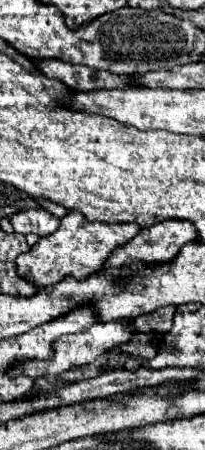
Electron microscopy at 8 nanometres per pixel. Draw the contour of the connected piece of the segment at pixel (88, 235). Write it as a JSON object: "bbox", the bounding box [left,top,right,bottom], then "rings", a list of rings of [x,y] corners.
{"bbox":[16,212,140,288],"rings":[[[68,212],[54,234],[40,238],[30,252],[24,252],[16,258],[18,276],[32,282],[36,288],[58,284],[62,278],[72,276],[76,280],[86,280],[90,274],[100,272],[102,264],[108,260],[116,246],[126,244],[140,232],[140,226],[134,222],[128,224],[98,224],[86,222],[80,212]]]}

